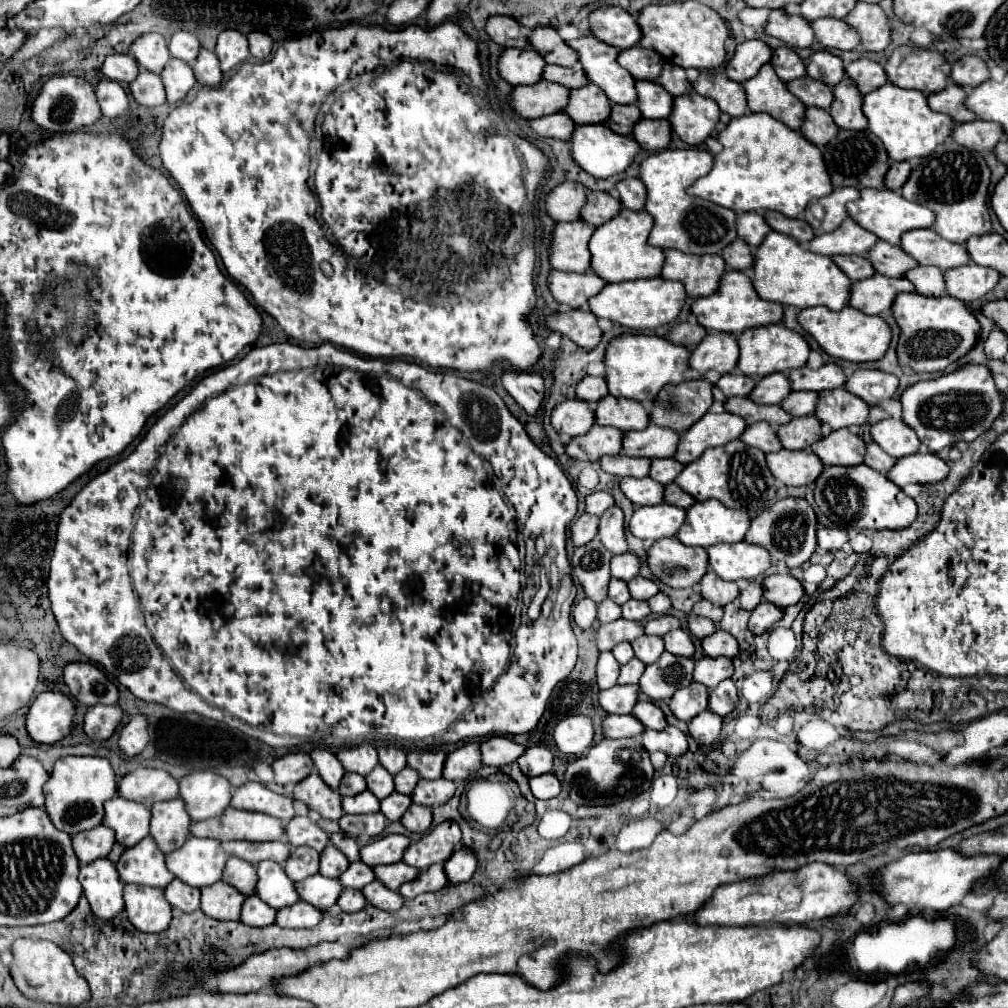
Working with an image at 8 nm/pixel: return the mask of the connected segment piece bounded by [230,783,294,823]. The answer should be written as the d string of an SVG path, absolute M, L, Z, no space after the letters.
M244 783L242 787L238 787L234 791L234 797L232 797L230 805L234 809L268 813L272 817L278 817L284 823L294 817L292 799L266 789L262 783Z

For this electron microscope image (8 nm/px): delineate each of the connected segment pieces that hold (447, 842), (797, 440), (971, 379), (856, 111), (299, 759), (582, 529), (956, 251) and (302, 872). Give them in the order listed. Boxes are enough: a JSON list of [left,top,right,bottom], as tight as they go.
[[404,821,462,869],[778,415,822,449],[900,365,1006,453],[830,77,868,131],[272,751,314,785],[570,513,600,547],[900,229,970,269],[284,847,320,881]]

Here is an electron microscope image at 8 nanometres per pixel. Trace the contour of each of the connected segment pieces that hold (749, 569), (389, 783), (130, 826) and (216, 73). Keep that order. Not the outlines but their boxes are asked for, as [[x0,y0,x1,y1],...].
[[708,541,772,581],[366,765,394,799],[104,797,150,847],[192,49,222,85]]

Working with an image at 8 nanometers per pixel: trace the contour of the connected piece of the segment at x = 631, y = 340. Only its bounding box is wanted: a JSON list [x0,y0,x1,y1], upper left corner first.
[606,335,690,403]

